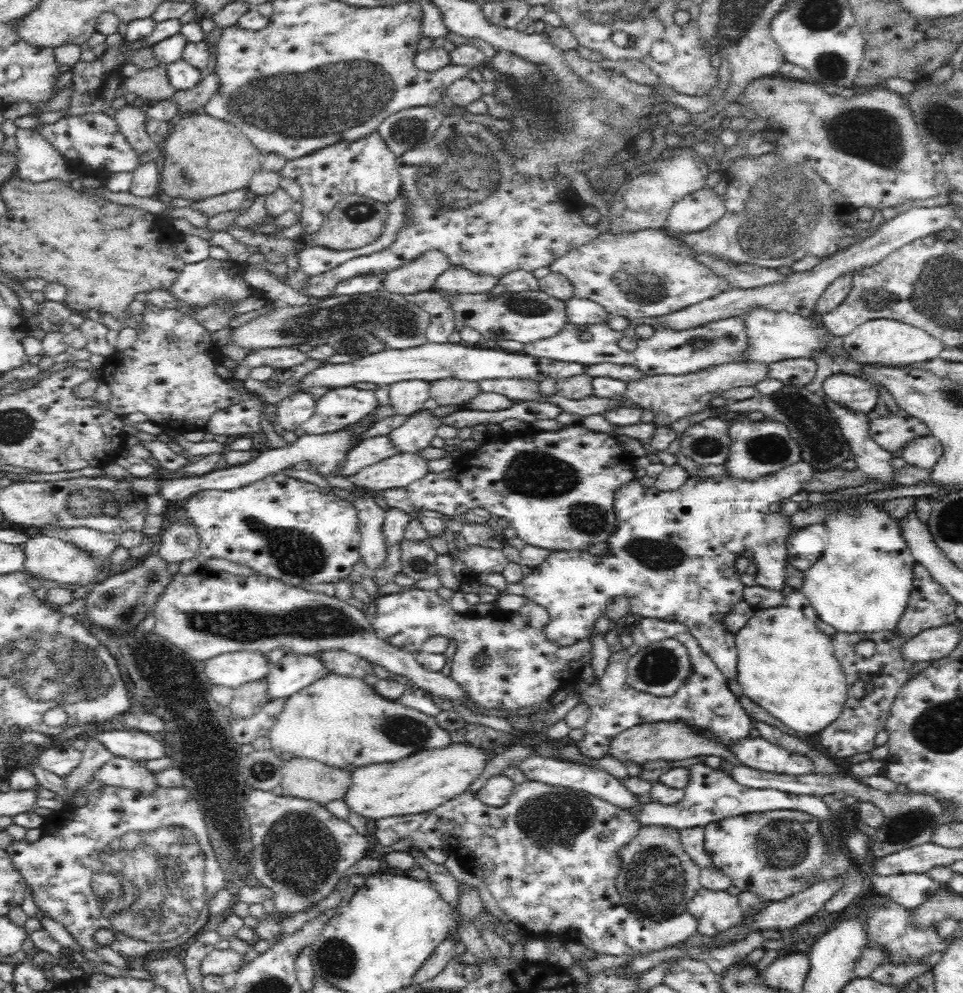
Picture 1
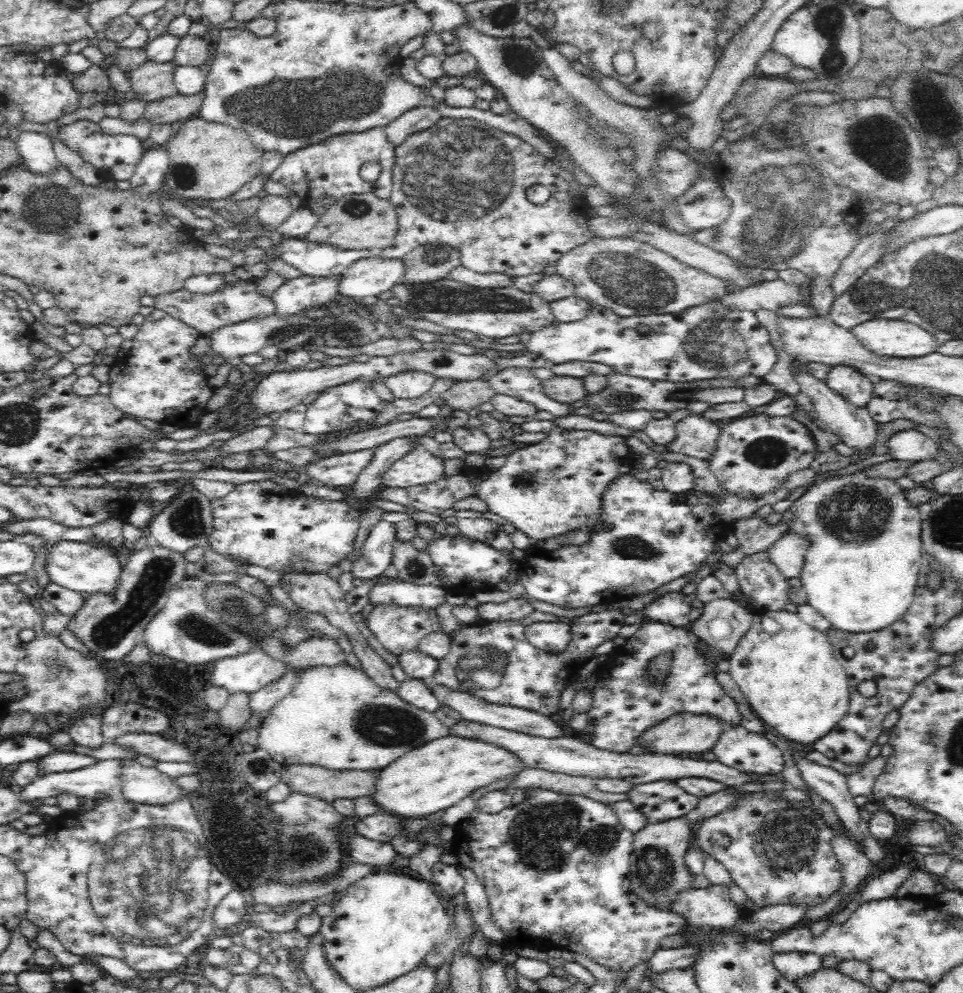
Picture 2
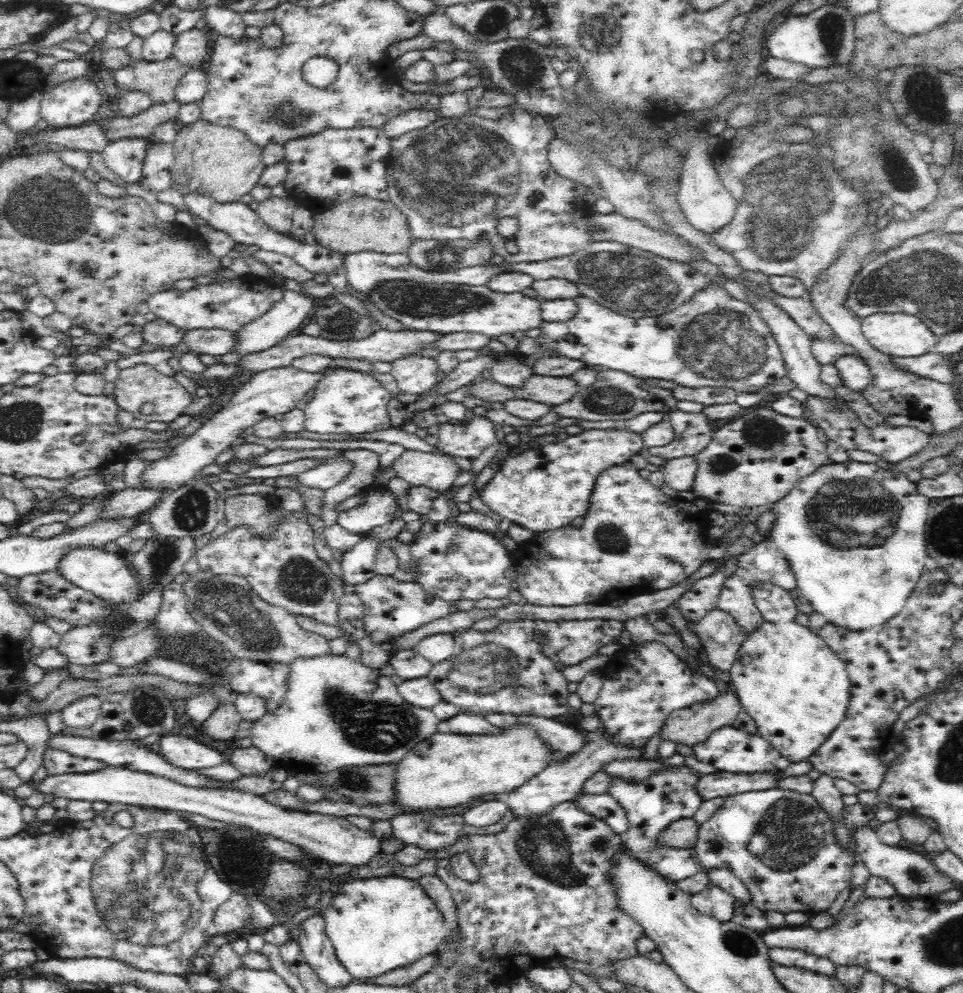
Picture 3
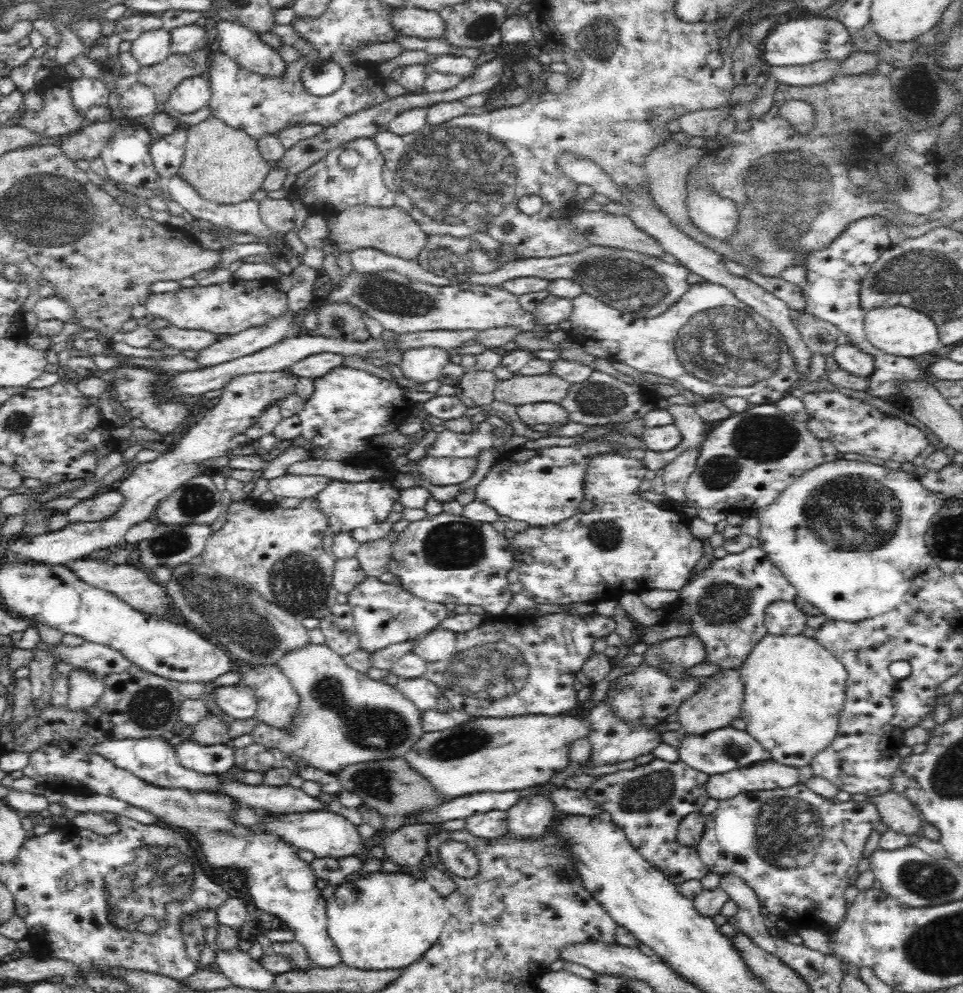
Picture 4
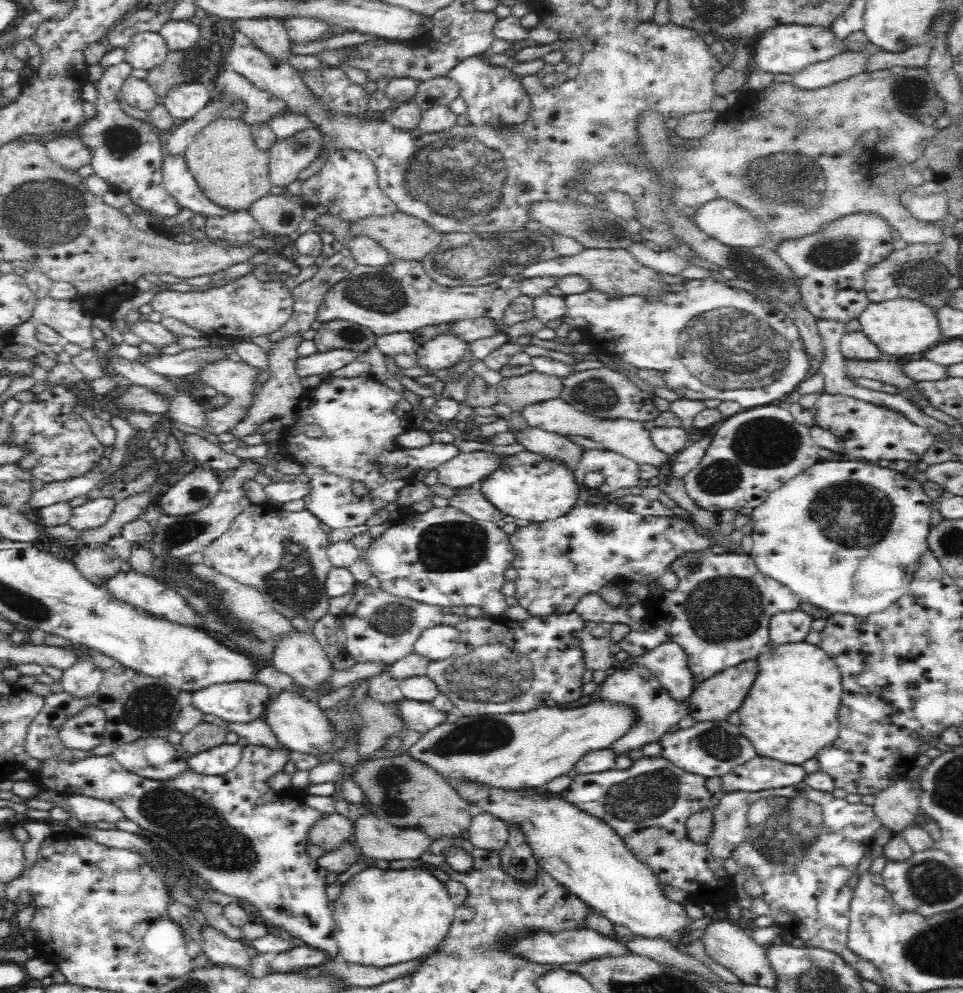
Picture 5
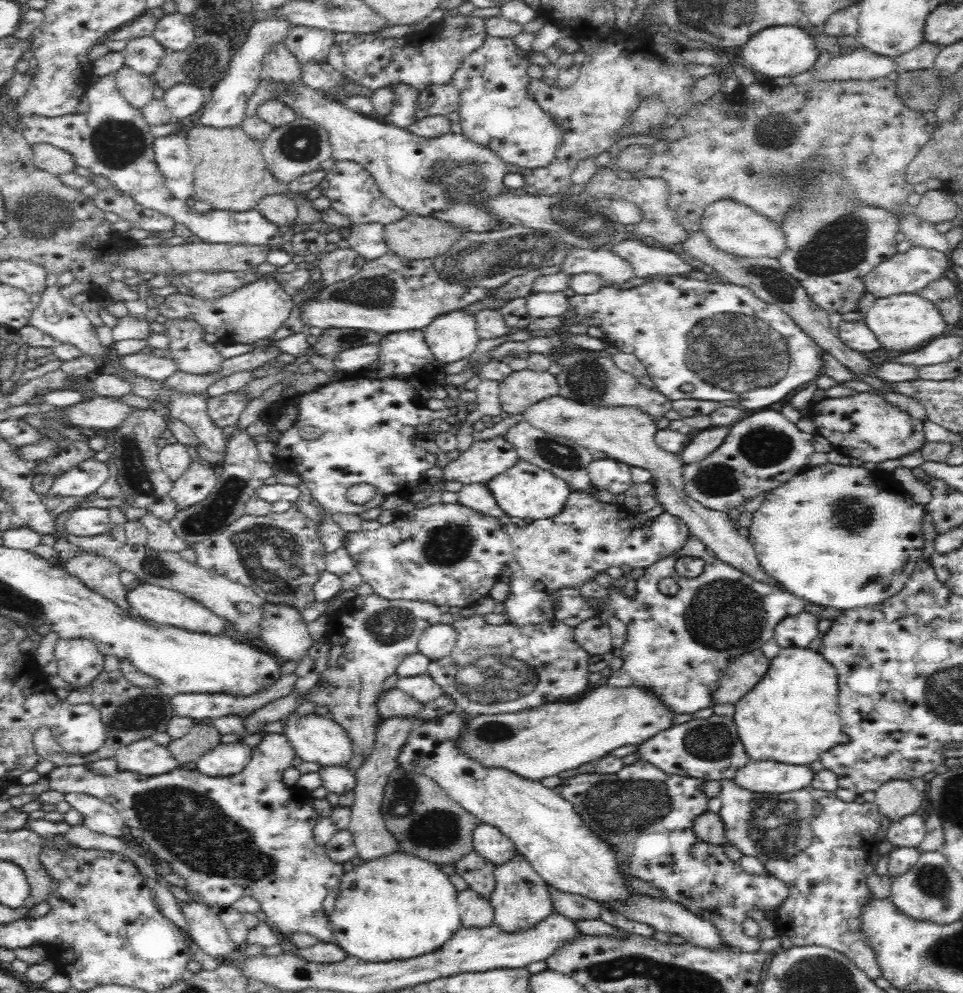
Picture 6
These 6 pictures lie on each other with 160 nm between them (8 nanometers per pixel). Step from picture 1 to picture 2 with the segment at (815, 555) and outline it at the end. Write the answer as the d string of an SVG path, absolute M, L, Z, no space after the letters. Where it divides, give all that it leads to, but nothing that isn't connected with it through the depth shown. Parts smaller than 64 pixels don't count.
M786 533L774 540L764 552L768 553L768 560L778 569L780 576L786 580L793 579L798 577L802 570L806 539L794 533Z

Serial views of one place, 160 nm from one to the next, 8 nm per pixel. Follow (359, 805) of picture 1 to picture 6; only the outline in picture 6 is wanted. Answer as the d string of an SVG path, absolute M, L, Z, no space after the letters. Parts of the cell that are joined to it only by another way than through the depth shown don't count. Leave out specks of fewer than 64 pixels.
M597 684L576 702L558 701L514 713L476 715L467 720L458 749L484 766L501 766L536 781L578 768L620 746L642 744L658 730L668 730L677 714L650 687Z

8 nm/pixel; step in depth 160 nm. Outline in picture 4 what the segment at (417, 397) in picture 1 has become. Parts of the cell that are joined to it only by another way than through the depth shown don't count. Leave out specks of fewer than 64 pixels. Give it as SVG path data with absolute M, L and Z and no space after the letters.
M424 346L406 350L403 353L401 369L405 378L412 382L428 382L440 375L440 370L448 364L451 354L437 346Z

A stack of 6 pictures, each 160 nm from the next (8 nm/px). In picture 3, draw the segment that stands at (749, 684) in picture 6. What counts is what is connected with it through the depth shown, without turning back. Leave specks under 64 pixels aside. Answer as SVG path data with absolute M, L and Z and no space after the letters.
M730 684L728 688L727 691L718 692L716 698L694 702L692 706L675 710L661 728L661 738L672 740L676 744L688 744L688 746L694 747L694 744L698 745L698 742L703 742L706 738L709 738L715 730L723 726L732 726L732 722L738 718L743 706Z

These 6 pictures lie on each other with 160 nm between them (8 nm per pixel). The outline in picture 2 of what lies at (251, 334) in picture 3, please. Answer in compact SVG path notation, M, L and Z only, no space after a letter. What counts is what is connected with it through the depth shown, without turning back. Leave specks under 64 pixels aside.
M302 276L287 280L270 296L274 315L283 319L309 309L328 307L338 300L338 284L333 277Z

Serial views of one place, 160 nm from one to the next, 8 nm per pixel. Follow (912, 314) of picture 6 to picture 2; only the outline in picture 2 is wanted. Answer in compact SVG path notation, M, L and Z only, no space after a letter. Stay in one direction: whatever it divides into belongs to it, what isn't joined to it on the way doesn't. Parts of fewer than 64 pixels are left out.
M872 318L850 330L874 354L894 358L918 358L936 352L933 334L905 319Z

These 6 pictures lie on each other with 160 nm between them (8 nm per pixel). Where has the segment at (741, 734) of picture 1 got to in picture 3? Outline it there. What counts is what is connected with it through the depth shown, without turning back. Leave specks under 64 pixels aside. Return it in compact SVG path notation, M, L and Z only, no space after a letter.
M650 642L646 646L632 644L632 646L624 648L611 658L611 663L606 668L602 668L602 679L604 679L602 690L593 702L594 714L601 719L610 741L626 747L644 747L656 732L660 732L666 719L675 710L692 706L694 702L716 698L719 692L712 679L691 670L680 661L673 650L658 642Z

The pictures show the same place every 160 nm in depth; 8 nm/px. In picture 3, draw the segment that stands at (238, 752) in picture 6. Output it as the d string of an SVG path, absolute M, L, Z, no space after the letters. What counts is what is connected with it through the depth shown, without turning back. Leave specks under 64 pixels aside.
M165 736L162 740L157 742L160 744L160 750L158 753L162 755L162 758L168 760L172 765L179 766L184 770L198 770L209 769L213 766L224 764L226 757L224 754L214 748L208 748L196 740L190 740L186 736Z

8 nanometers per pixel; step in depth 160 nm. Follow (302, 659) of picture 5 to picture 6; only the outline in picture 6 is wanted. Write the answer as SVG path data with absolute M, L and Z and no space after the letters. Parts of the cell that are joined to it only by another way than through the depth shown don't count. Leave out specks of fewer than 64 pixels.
M264 602L262 609L259 638L272 656L282 663L301 660L315 644L302 612L292 606L268 602Z

